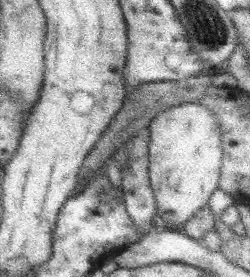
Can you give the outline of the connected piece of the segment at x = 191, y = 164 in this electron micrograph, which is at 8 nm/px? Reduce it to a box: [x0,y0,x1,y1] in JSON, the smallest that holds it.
[148,101,225,231]

